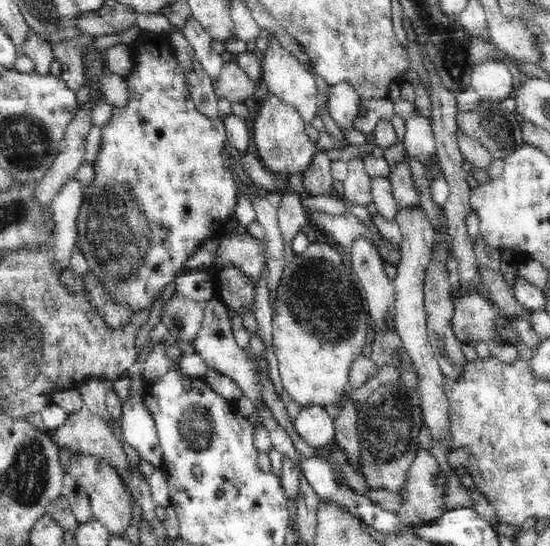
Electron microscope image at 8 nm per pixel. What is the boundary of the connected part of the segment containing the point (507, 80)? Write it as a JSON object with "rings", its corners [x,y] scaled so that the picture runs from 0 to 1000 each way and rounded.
{"rings":[[[885,110],[853,132],[853,154],[878,185],[907,187],[931,174],[940,159],[936,130],[916,112]]]}

